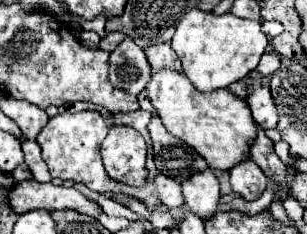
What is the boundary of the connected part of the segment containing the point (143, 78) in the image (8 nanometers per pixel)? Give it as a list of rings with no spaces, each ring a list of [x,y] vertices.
[[[125,37],[109,59],[109,81],[125,93],[139,95],[151,77],[151,65],[145,51]]]

